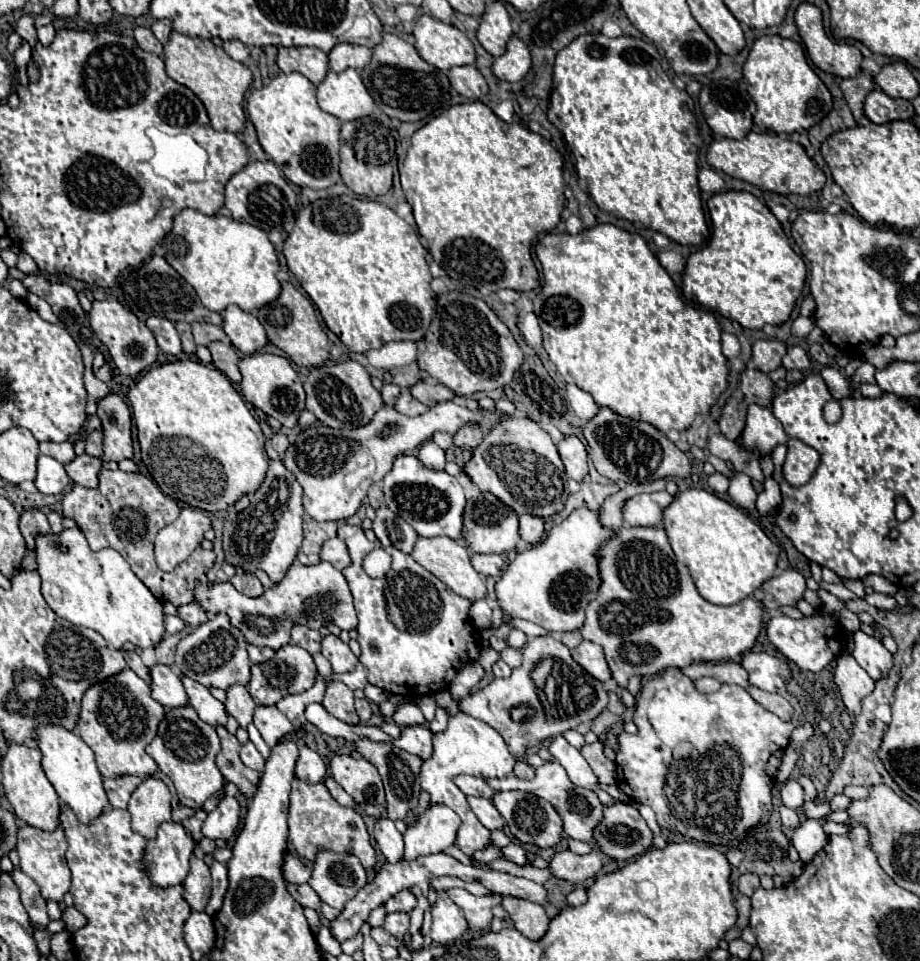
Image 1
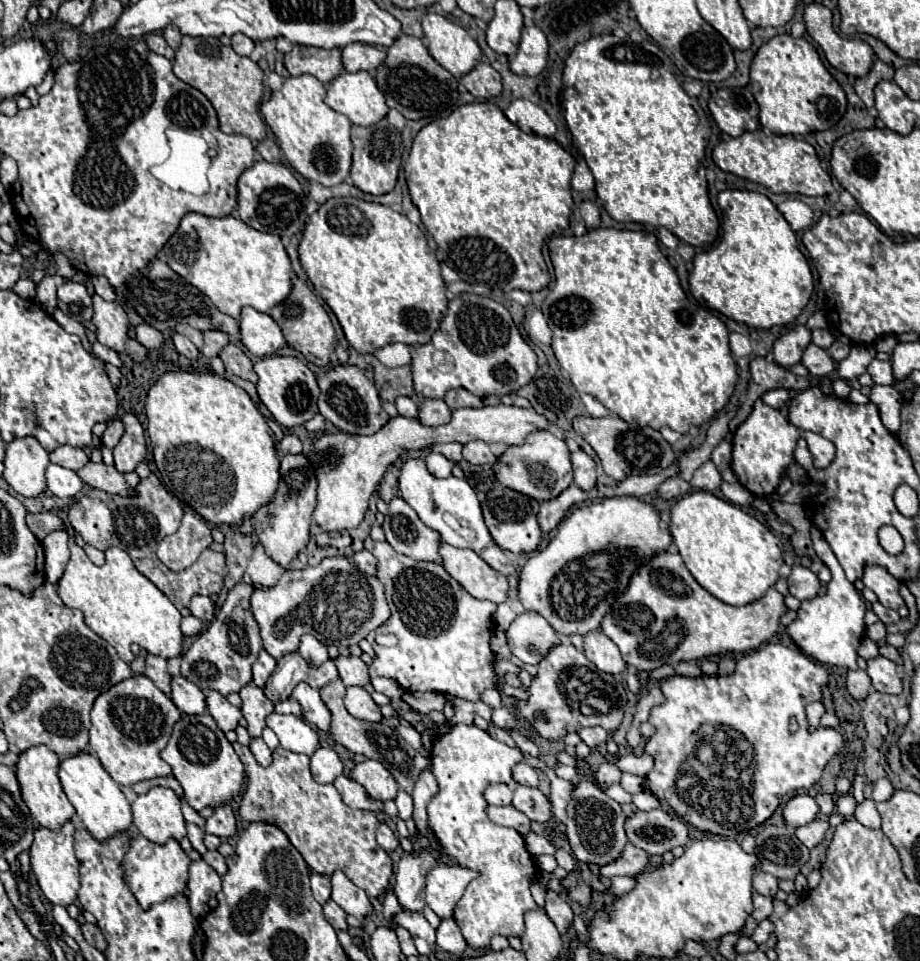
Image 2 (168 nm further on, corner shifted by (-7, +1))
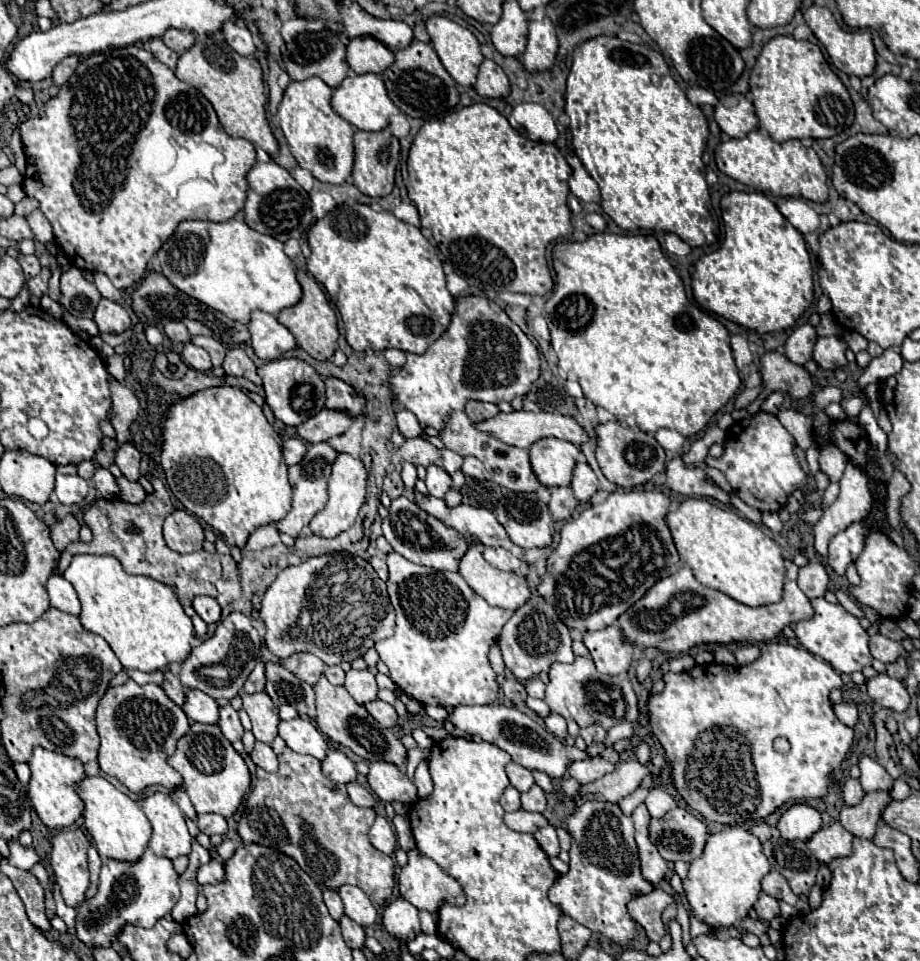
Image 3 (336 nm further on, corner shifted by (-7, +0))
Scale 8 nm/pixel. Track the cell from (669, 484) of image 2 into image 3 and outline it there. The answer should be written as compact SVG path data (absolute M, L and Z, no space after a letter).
M674 456L666 466L666 484L674 492L682 496L702 496L702 498L714 498L720 504L734 508L730 494L722 490L702 468L698 466L686 466L682 462L682 456Z

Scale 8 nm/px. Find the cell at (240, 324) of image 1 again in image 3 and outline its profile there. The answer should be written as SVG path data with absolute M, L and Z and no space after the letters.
M254 310L248 330L252 334L252 348L262 360L276 360L284 352L296 348L296 340L290 330L268 312Z

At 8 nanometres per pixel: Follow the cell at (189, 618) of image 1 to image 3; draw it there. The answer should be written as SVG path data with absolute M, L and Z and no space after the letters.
M198 596L192 602L196 614L206 622L206 624L216 624L220 620L220 604L216 602L216 598L210 596Z

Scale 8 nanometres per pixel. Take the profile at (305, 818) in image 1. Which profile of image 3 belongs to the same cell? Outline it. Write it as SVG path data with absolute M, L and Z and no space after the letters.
M286 748L278 762L280 768L274 774L256 768L256 782L238 822L242 842L262 844L294 858L322 890L336 890L344 884L358 886L382 910L392 898L394 862L368 840L368 830L376 816L374 810L354 806L346 786L338 786L322 774L320 760Z

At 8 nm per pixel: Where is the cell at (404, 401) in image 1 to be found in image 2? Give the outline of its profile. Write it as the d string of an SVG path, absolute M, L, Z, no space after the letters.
M424 399L420 403L420 411L418 411L418 419L424 423L424 425L430 425L430 427L436 427L436 425L442 425L450 419L450 413L452 409L442 401L442 399Z

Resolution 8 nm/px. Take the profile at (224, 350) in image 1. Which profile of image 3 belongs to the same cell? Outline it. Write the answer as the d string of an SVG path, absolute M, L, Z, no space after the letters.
M232 348L232 350L226 354L226 360L224 360L222 368L224 368L224 372L230 374L230 376L244 376L246 380L254 382L256 386L262 384L260 376L256 374L254 362L248 358L248 354L246 354L242 348Z

